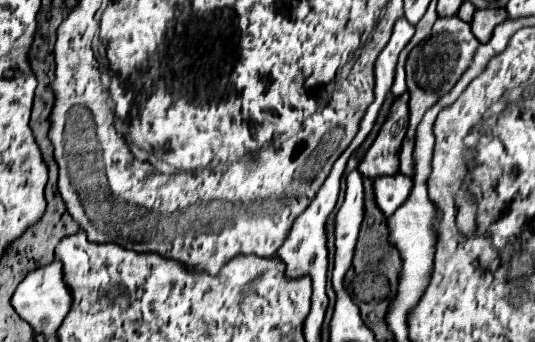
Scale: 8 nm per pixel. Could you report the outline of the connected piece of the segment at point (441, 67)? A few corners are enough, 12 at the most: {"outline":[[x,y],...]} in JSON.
{"outline":[[437,18],[407,56],[409,126],[399,172],[423,112],[471,64],[479,42],[459,18]]}

